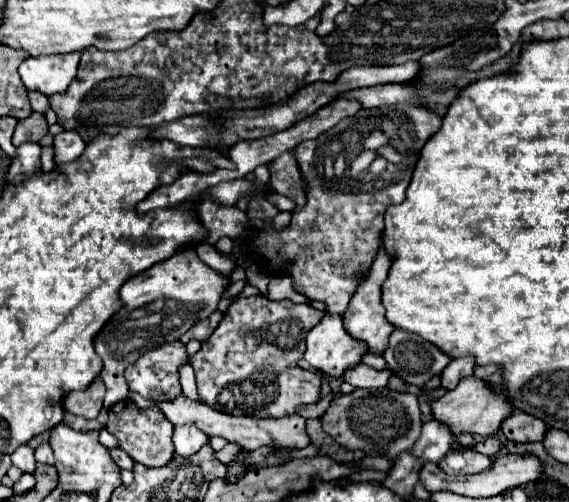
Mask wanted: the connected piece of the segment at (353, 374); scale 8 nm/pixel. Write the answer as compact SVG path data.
M358 363L354 369L346 371L342 377L344 377L350 385L354 385L354 387L368 387L368 389L374 387L374 389L378 389L378 387L386 387L392 375L394 375L394 373L392 373L390 369L376 371L376 369L368 367L368 365L364 365L364 363Z

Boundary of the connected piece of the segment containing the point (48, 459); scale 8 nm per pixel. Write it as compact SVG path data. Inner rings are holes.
M42 443L36 449L36 461L38 463L46 463L46 465L54 465L54 455L52 455L52 449L50 449L48 443Z

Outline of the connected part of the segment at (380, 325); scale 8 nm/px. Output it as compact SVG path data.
M380 247L380 251L374 257L374 263L366 275L366 279L360 283L356 295L352 297L348 311L344 313L344 327L348 327L350 335L356 335L358 339L366 339L368 347L372 347L370 353L384 353L384 347L388 347L388 337L394 331L392 323L386 321L384 317L384 307L380 303L380 287L388 275L388 269L392 265L392 257L386 253L384 247Z

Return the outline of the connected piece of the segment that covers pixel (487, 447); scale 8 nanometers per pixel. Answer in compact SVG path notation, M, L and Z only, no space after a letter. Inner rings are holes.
M488 437L488 439L480 441L478 445L474 445L472 449L478 451L478 453L484 453L488 457L492 457L492 455L498 455L504 449L504 443L500 439L496 439L496 437Z

